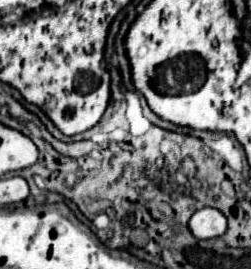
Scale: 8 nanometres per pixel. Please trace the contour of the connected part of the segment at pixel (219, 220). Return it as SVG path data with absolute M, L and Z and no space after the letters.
M205 207L193 213L193 217L189 219L189 231L193 233L193 237L197 239L213 239L213 237L221 237L227 229L227 219L221 211L213 209L213 207Z

